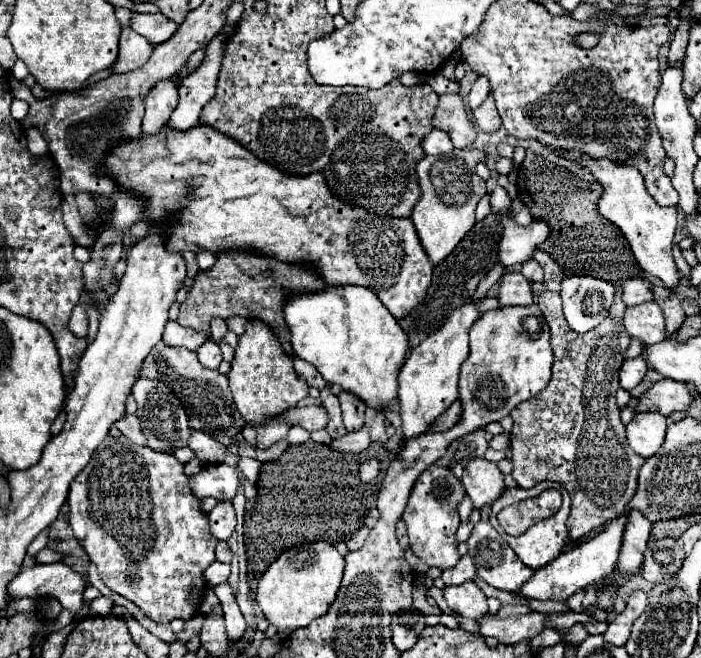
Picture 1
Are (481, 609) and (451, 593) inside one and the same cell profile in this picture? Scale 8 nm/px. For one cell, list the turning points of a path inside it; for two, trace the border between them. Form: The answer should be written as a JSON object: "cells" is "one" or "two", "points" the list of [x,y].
{"cells":"one","points":[[465,600]]}

